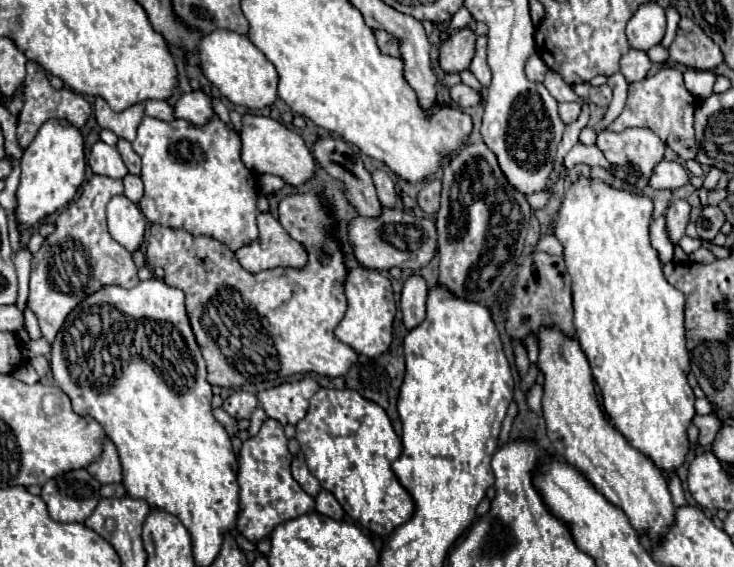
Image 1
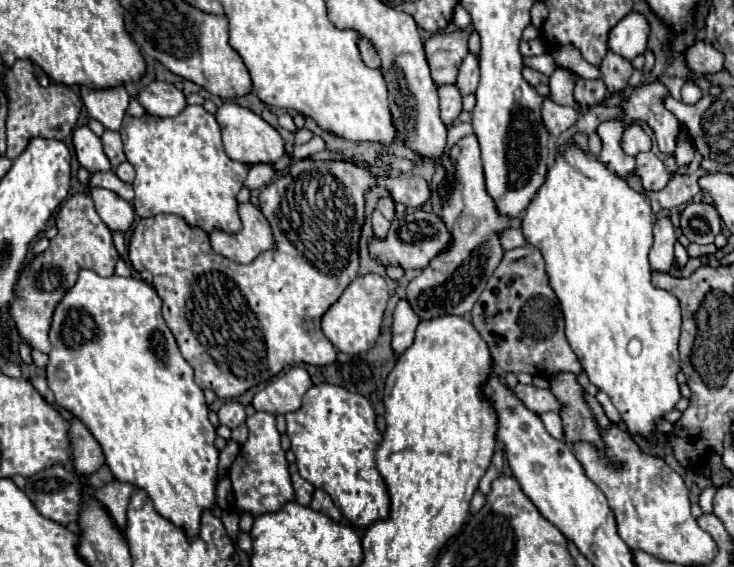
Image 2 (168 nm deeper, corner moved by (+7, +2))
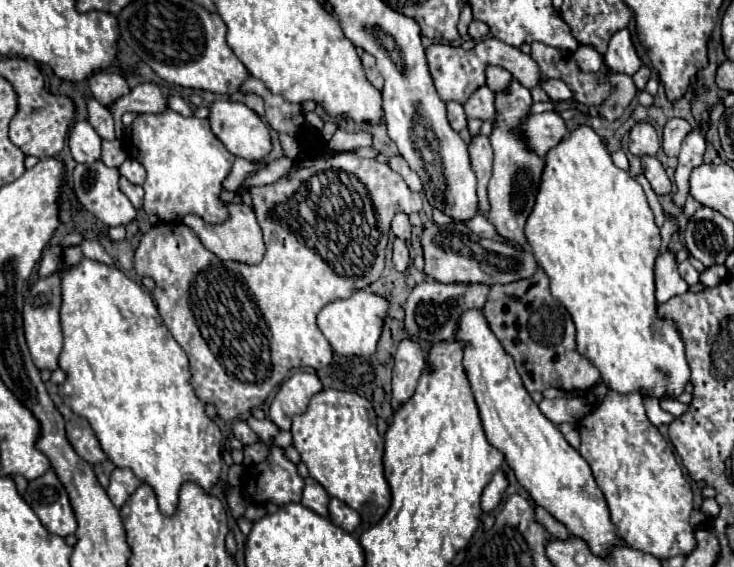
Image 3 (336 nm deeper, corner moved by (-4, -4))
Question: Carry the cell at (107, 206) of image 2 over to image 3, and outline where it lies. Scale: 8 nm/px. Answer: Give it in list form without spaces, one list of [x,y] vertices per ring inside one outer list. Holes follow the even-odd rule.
[[[96,160],[92,164],[76,164],[76,168],[72,172],[72,178],[74,178],[74,194],[76,194],[78,202],[90,214],[94,214],[98,220],[102,220],[106,226],[122,226],[122,224],[128,224],[136,218],[136,208],[120,192],[120,186],[118,186],[120,172],[118,172],[118,168],[108,168],[100,160]]]

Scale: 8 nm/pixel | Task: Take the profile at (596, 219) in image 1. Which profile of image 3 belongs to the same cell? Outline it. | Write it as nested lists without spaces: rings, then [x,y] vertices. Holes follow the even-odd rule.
[[[576,126],[558,146],[554,146],[552,150],[546,152],[544,156],[544,172],[542,172],[542,180],[540,180],[540,188],[536,194],[536,204],[526,220],[524,232],[526,232],[526,240],[534,252],[536,262],[544,268],[544,272],[550,278],[550,290],[552,296],[570,312],[574,324],[576,324],[576,342],[578,342],[578,350],[580,354],[584,354],[602,374],[602,380],[608,388],[628,394],[628,392],[638,392],[640,388],[646,388],[652,396],[656,396],[658,400],[662,400],[664,396],[676,396],[684,392],[686,382],[690,380],[690,368],[686,364],[684,358],[684,344],[680,334],[676,332],[676,328],[672,326],[672,322],[668,320],[660,320],[656,314],[656,298],[654,298],[654,260],[660,252],[660,230],[654,224],[654,214],[648,206],[646,194],[642,190],[642,186],[624,170],[620,170],[618,166],[614,166],[610,152],[606,150],[606,144],[600,140],[600,136],[590,128],[590,126]]]

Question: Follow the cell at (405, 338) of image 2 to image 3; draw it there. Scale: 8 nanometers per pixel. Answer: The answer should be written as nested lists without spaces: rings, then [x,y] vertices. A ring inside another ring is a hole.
[[[410,338],[402,340],[398,346],[398,352],[394,356],[394,374],[392,374],[392,410],[396,412],[402,404],[406,404],[414,388],[420,380],[420,374],[424,370],[424,352],[418,342],[412,342]]]

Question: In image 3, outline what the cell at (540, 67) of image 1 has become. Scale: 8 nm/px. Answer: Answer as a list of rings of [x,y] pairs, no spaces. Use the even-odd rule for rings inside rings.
[[[548,80],[542,84],[542,88],[550,96],[550,100],[572,100],[574,98],[572,90],[562,80]]]

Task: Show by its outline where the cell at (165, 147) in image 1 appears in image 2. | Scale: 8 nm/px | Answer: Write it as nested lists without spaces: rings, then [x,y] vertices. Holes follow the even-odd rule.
[[[187,106],[175,118],[153,118],[149,114],[141,118],[125,116],[119,134],[123,138],[125,156],[137,172],[133,182],[133,190],[135,190],[133,208],[137,216],[149,218],[163,212],[163,214],[175,214],[183,218],[189,226],[197,226],[207,234],[211,234],[213,230],[223,230],[227,234],[241,232],[243,224],[237,214],[237,206],[239,206],[237,194],[243,188],[243,180],[249,168],[241,162],[229,160],[221,142],[221,126],[217,124],[213,114],[209,114],[203,106]]]

